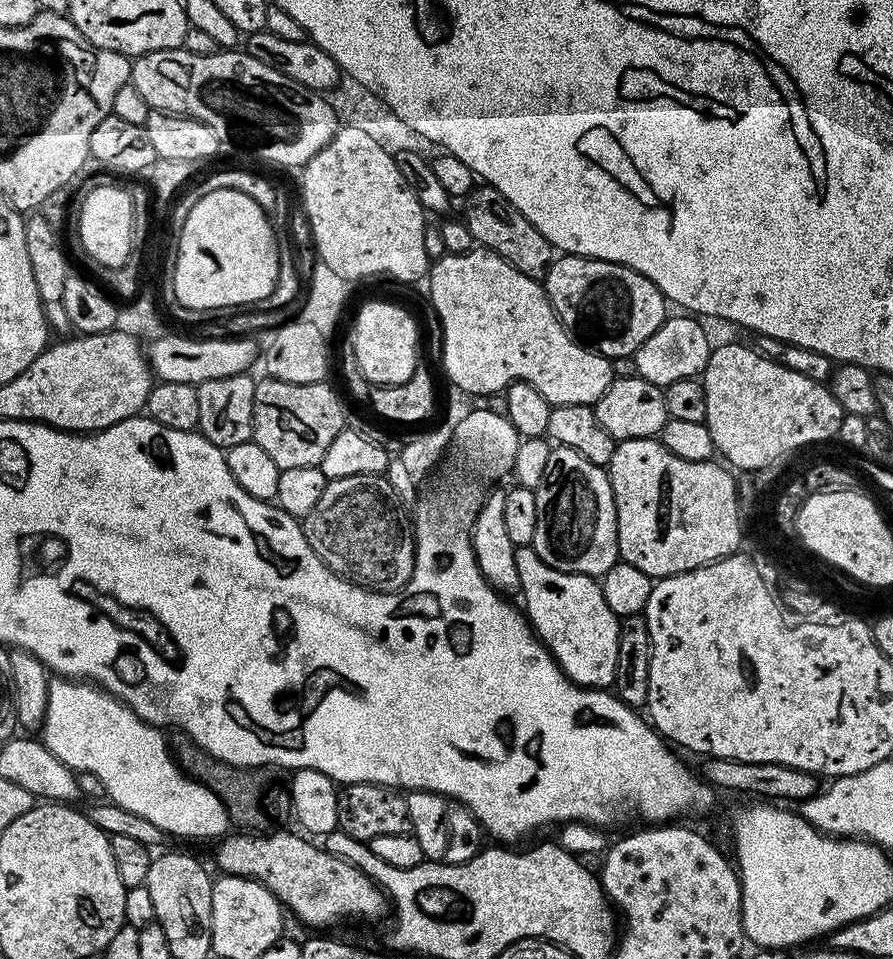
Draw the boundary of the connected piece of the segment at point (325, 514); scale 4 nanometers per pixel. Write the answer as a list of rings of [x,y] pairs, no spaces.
[[[362,474],[330,480],[322,490],[322,498],[318,498],[314,510],[310,510],[310,514],[303,517],[304,536],[328,568],[349,580],[351,584],[368,588],[372,592],[397,592],[399,588],[406,586],[406,582],[410,582],[416,565],[416,549],[405,513],[404,516],[400,513],[396,500],[397,493],[393,492],[383,475]]]

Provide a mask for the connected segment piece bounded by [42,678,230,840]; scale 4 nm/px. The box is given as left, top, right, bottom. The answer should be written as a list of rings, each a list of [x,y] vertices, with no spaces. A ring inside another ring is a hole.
[[[56,678],[48,685],[48,709],[42,729],[42,739],[57,758],[66,762],[73,772],[89,772],[98,777],[107,799],[119,808],[130,810],[154,822],[169,837],[185,836],[188,840],[220,838],[229,831],[228,812],[223,801],[204,784],[185,776],[173,760],[168,742],[157,725],[147,724],[134,710],[91,682],[77,682],[71,678]]]

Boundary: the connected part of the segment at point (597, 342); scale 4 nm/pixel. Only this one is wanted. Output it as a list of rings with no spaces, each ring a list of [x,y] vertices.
[[[560,254],[553,259],[542,283],[565,328],[599,356],[631,357],[666,319],[666,301],[658,286],[624,264]]]

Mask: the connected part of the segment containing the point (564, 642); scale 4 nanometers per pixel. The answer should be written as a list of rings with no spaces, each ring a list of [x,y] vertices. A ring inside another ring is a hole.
[[[531,546],[516,548],[516,565],[520,579],[519,595],[524,596],[523,611],[528,617],[528,623],[532,625],[532,631],[556,659],[556,665],[573,684],[579,684],[581,688],[611,689],[618,666],[618,630],[621,617],[616,616],[610,606],[606,606],[606,598],[599,583],[590,576],[554,570],[546,566],[546,562],[540,560],[540,555]]]

